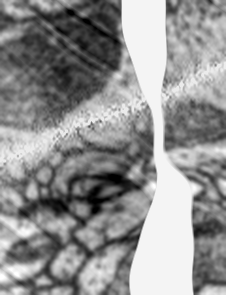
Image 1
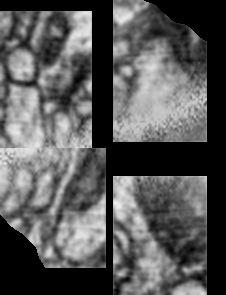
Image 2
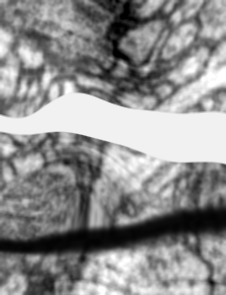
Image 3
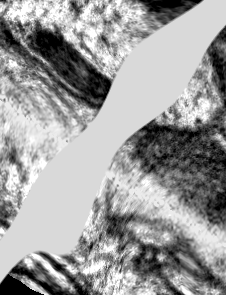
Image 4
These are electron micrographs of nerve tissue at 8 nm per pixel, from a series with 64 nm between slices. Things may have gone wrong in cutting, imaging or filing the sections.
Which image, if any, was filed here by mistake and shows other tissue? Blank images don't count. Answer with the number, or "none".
4

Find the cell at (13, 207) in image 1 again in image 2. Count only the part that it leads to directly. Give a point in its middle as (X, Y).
(120, 47)

